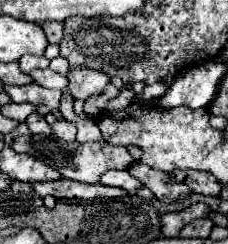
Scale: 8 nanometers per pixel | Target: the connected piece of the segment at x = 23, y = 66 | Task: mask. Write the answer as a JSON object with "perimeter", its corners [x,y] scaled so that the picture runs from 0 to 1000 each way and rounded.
{"perimeter":[[[105,225],[88,250],[88,291],[96,299],[132,299],[132,291],[149,291],[149,283],[193,283],[193,275],[211,275],[211,242],[202,234],[158,234],[158,225]]]}

